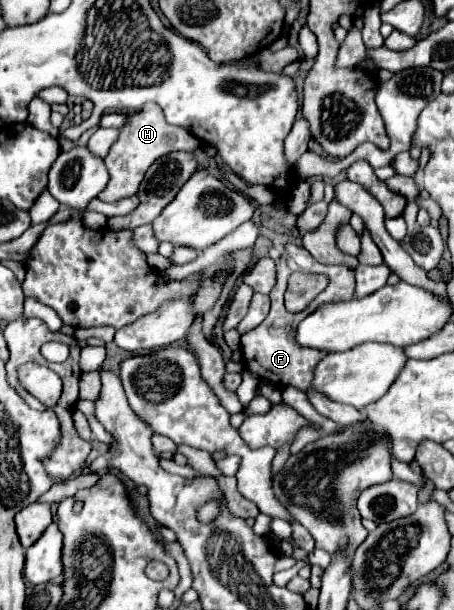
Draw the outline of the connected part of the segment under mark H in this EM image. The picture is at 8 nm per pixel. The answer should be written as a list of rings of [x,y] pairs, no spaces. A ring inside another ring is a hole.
[[[146,104],[144,110],[128,114],[126,124],[120,128],[118,140],[112,144],[108,156],[104,158],[104,164],[108,168],[110,174],[110,182],[108,186],[100,192],[98,200],[104,202],[116,202],[128,196],[134,196],[138,192],[138,186],[146,174],[146,170],[160,158],[166,156],[168,152],[176,152],[176,150],[184,150],[184,152],[194,152],[200,146],[200,140],[196,136],[192,136],[190,132],[186,132],[180,126],[172,126],[164,120],[164,114],[160,110],[158,104]]]

